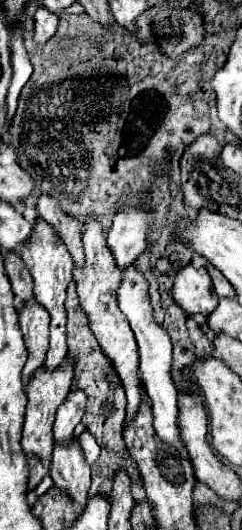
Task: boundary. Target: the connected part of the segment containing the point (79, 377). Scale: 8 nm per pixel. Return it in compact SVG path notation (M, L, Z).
M74 282L68 286L66 312L68 312L68 324L66 324L66 328L68 328L68 356L74 362L72 390L84 390L84 394L88 398L88 404L86 404L86 412L84 412L82 424L96 438L98 446L102 448L98 460L92 464L90 498L96 498L96 496L106 498L106 496L110 496L114 474L118 470L124 470L124 472L128 472L128 476L132 480L132 498L134 498L134 502L144 502L146 500L146 492L142 488L142 480L140 480L138 468L136 468L134 460L128 456L128 448L124 446L124 438L122 438L124 418L126 418L126 394L124 394L120 378L116 376L110 360L102 354L102 350L100 350L92 330L90 330L88 316L84 314L82 306L80 306Z

